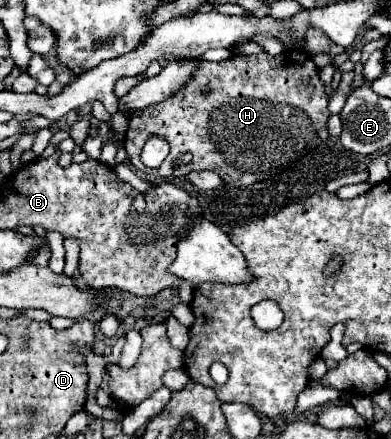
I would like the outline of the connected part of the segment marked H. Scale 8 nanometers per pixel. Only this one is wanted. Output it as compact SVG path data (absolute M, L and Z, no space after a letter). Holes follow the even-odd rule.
M265 50L259 52L259 54L251 54L251 56L233 56L233 58L227 58L227 60L221 60L221 62L207 62L207 60L201 60L199 64L199 70L195 72L193 76L193 82L187 84L187 88L183 88L183 92L177 92L175 96L163 100L163 102L157 102L157 104L151 104L149 108L143 108L143 110L133 110L133 112L127 112L129 114L129 126L127 126L127 132L125 132L125 150L127 150L127 160L141 172L149 174L149 176L155 176L155 178L169 178L169 176L185 176L187 172L191 170L211 170L219 176L223 176L223 182L227 186L235 186L235 188L241 188L241 186L249 186L253 182L259 182L259 180L267 180L267 176L275 176L275 172L281 172L289 162L305 156L309 150L317 148L321 142L327 140L327 120L329 120L329 110L327 110L327 94L325 94L325 88L317 76L317 66L311 58L311 54L307 54L305 50L285 50L283 54L279 56L269 56ZM149 134L161 134L169 146L171 146L171 152L169 156L165 158L165 162L159 166L159 168L147 168L143 162L141 162L141 148L145 144L145 140L149 138ZM183 154L193 154L193 160L189 164L181 164L181 166L175 166L177 160L183 156Z

